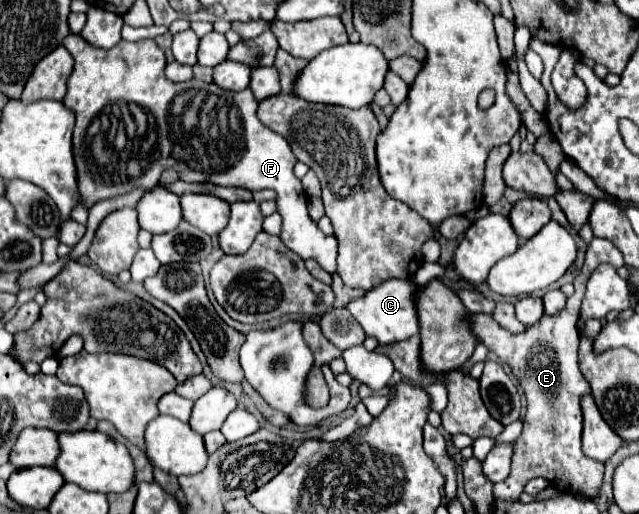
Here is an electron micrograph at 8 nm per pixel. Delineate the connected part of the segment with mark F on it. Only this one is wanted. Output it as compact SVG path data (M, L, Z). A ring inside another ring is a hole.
M70 33L62 45L70 51L74 57L74 71L68 77L68 93L64 97L64 105L76 115L76 127L72 135L72 149L74 149L74 163L76 163L76 179L78 179L78 191L82 201L72 209L72 219L78 223L86 223L88 209L98 203L100 199L108 197L118 197L118 195L128 195L134 189L154 189L158 185L158 179L162 171L174 169L182 181L192 181L192 183L212 183L212 185L222 185L222 187L242 187L248 191L256 189L272 189L276 191L276 207L282 217L282 231L280 239L284 245L300 255L302 259L314 259L318 261L328 273L336 271L336 251L338 251L338 241L334 235L326 235L318 229L316 221L310 219L308 209L306 209L306 193L302 189L300 179L294 175L294 165L296 157L288 147L288 141L268 129L258 117L256 109L258 103L252 95L250 89L244 91L224 91L214 83L204 83L198 79L190 79L186 83L172 83L164 77L164 65L166 57L162 49L154 41L138 41L138 43L128 43L120 41L112 49L96 49L88 45L80 35ZM116 101L126 101L126 103L136 103L146 113L150 115L150 129L144 135L136 137L116 137L108 139L106 135L90 137L88 127L92 123L92 117L96 119L102 109L110 103Z

